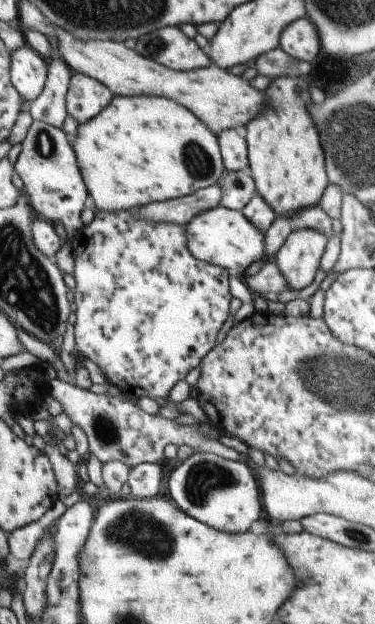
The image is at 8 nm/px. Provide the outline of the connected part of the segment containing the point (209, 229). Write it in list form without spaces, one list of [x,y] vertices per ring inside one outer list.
[[[222,205],[207,210],[191,220],[186,230],[186,238],[188,238],[188,250],[197,259],[227,268],[239,276],[242,276],[242,272],[250,264],[262,260],[265,255],[269,256],[269,251],[266,250],[265,232],[260,227],[254,226],[254,222],[250,222],[243,211]]]

